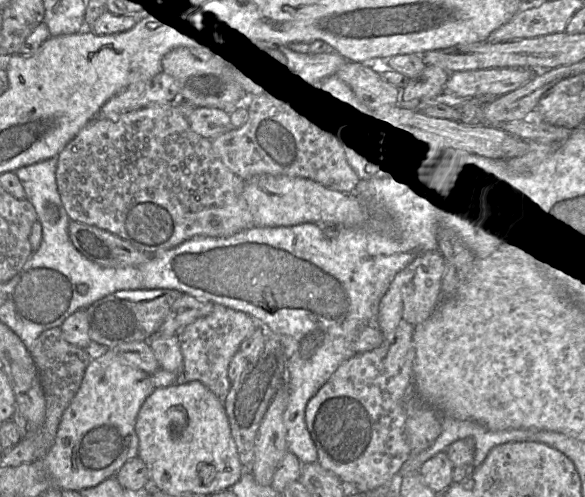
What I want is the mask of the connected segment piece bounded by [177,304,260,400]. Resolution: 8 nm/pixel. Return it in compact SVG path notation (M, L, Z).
M215 304L208 315L196 319L177 334L183 355L181 380L199 381L224 400L231 387L228 377L229 363L239 350L240 344L258 326L259 323L247 313Z

